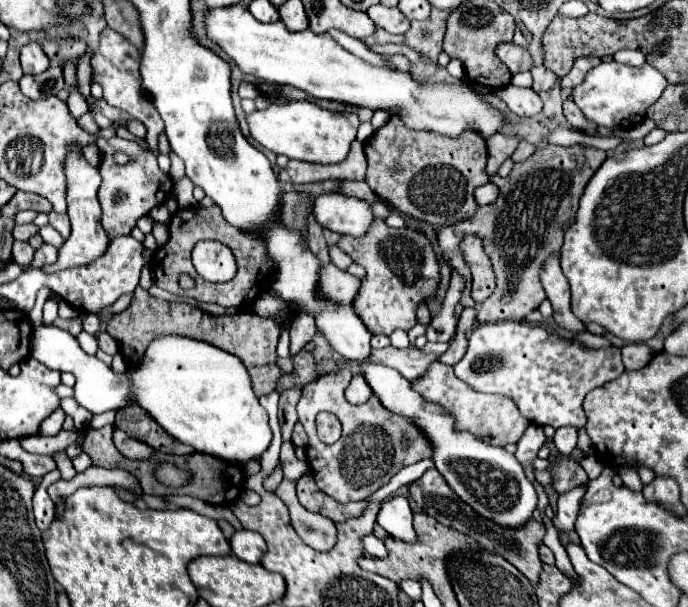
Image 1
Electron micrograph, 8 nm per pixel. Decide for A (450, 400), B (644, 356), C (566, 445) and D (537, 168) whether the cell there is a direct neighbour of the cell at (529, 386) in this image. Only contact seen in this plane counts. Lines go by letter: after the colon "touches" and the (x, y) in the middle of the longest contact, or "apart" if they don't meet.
A: touches (491, 393)
B: touches (621, 358)
C: touches (567, 425)
D: touches (501, 320)

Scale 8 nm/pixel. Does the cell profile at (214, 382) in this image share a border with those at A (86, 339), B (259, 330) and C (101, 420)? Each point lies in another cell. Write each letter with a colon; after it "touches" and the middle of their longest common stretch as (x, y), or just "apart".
A: touches (82, 348)
B: touches (208, 344)
C: touches (105, 411)

